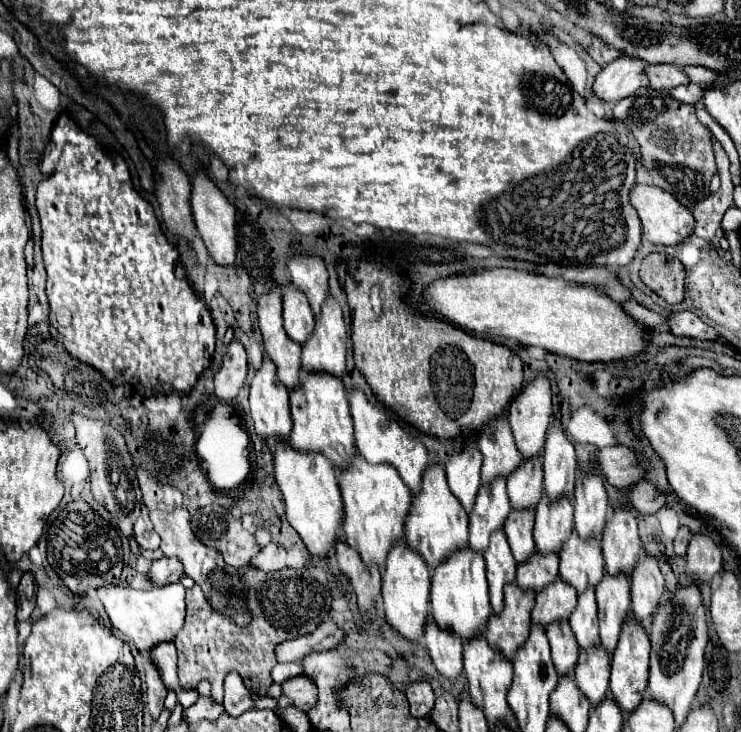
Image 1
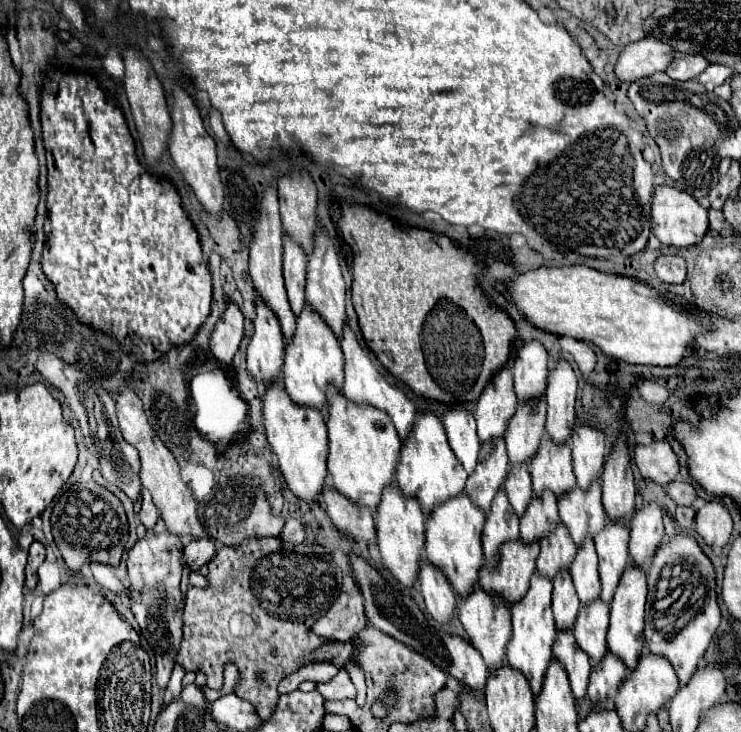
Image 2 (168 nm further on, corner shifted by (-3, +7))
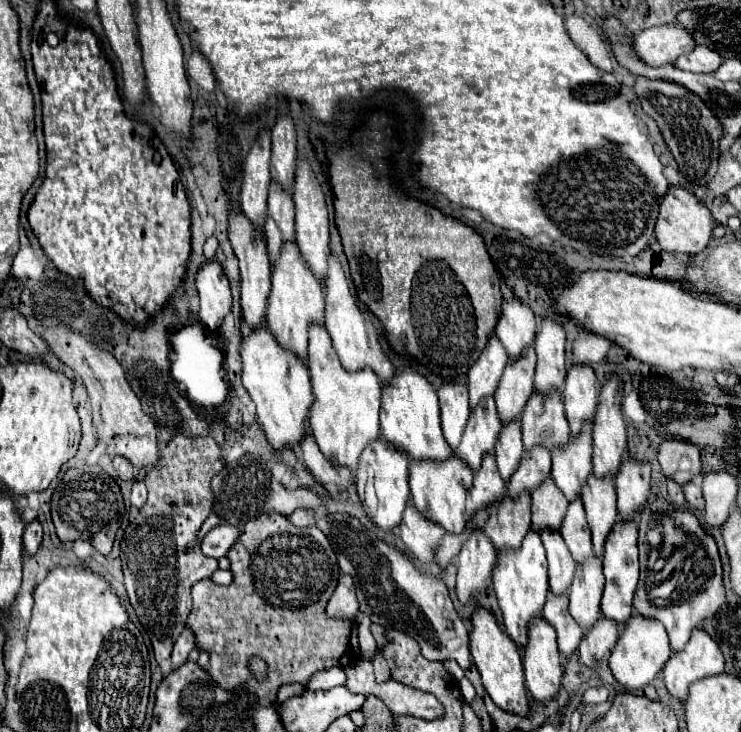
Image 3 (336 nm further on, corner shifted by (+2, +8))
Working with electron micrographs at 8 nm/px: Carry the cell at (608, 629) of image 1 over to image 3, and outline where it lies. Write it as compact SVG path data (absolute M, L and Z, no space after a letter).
M591 473L587 479L587 485L583 485L583 507L587 513L587 523L593 533L593 549L597 557L603 557L605 539L611 529L611 525L617 521L617 495L613 481L599 481Z

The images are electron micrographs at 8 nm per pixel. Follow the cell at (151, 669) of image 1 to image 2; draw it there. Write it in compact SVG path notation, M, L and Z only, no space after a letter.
M158 520L156 530L148 530L146 536L134 544L126 560L132 586L132 612L140 624L142 636L148 638L152 646L156 660L156 680L160 690L164 690L170 680L182 640L182 592L180 592L182 546L184 546L182 538L168 534L164 522Z

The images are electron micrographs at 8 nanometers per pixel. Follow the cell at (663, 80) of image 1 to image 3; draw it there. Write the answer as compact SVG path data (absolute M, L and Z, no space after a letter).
M695 47L689 55L683 55L675 61L679 69L691 71L691 73L713 73L715 69L719 69L721 63L723 63L723 57L719 57L719 53L703 47Z

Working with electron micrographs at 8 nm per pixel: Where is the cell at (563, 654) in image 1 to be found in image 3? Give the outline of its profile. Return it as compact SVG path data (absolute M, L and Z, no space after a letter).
M547 529L547 533L541 533L541 541L545 545L547 551L547 563L549 563L549 587L553 593L567 593L571 581L573 581L573 573L575 573L575 559L571 557L561 533L549 533L551 529Z

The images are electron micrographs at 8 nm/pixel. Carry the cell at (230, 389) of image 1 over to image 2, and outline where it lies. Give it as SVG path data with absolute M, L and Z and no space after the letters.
M228 304L226 312L222 314L222 318L218 320L212 340L210 340L210 350L216 362L230 366L234 354L240 348L244 336L244 318L242 312L238 310L238 306Z

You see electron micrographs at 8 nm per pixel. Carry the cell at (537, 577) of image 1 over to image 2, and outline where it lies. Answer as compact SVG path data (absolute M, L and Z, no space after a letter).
M546 492L542 498L534 498L528 506L528 512L520 516L520 536L524 544L540 542L558 526L558 508L552 492Z

